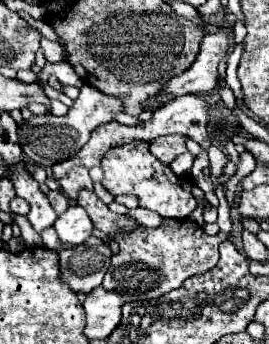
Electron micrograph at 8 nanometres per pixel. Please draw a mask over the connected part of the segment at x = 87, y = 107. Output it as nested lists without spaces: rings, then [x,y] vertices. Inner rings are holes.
[[[83,85],[77,101],[73,101],[67,115],[63,115],[63,117],[53,117],[53,115],[31,117],[29,121],[17,123],[23,129],[19,143],[29,161],[33,161],[35,165],[41,165],[41,167],[53,167],[55,163],[61,163],[61,161],[77,155],[81,151],[81,147],[89,141],[91,131],[97,125],[113,121],[113,115],[117,115],[121,111],[123,111],[123,105],[117,97],[109,97],[105,93],[99,93],[91,85]]]

